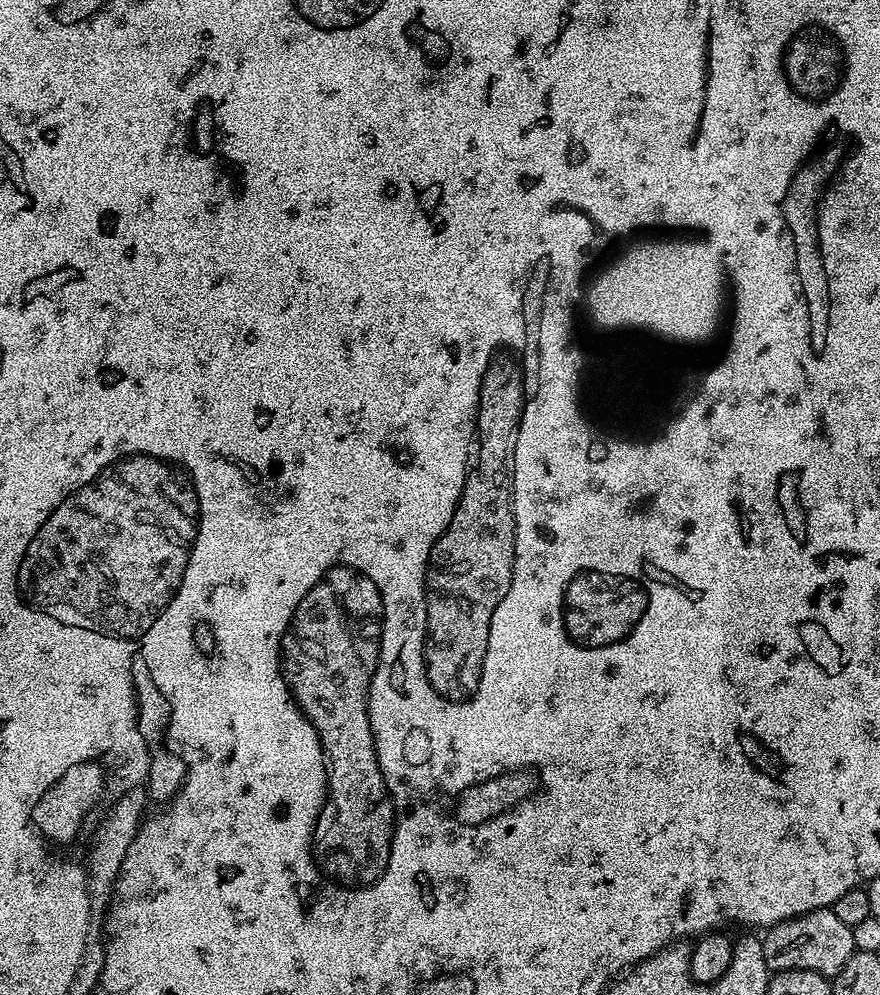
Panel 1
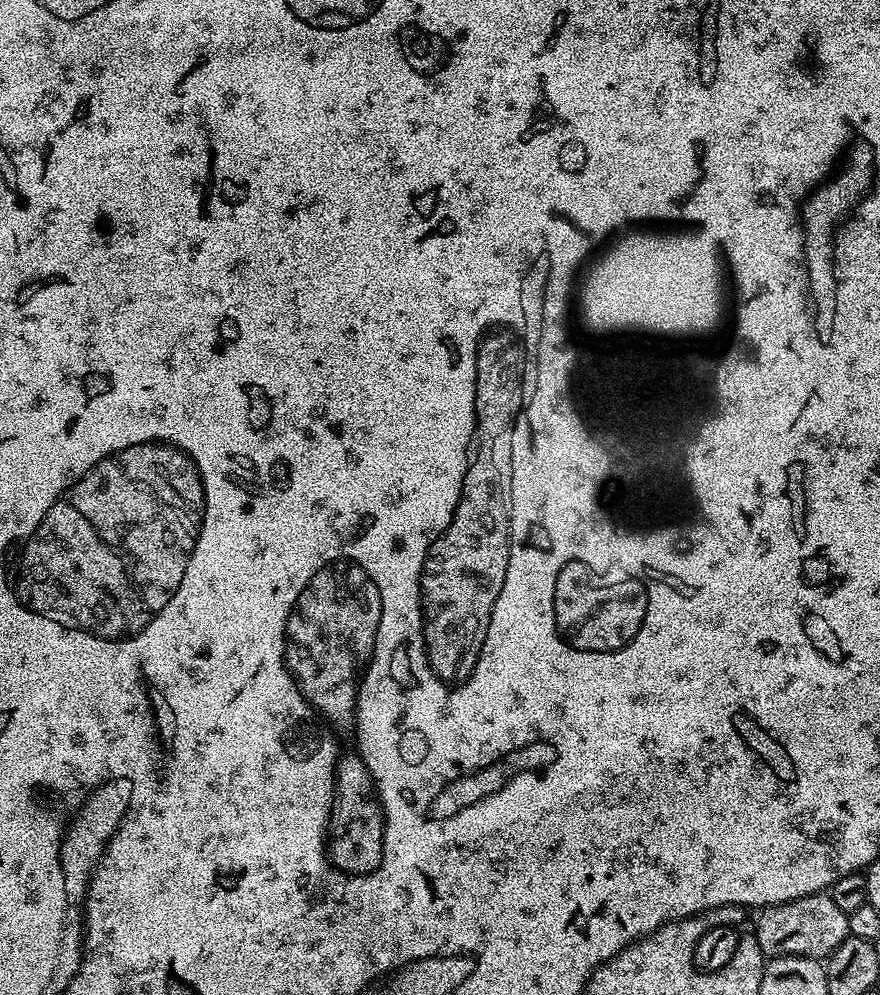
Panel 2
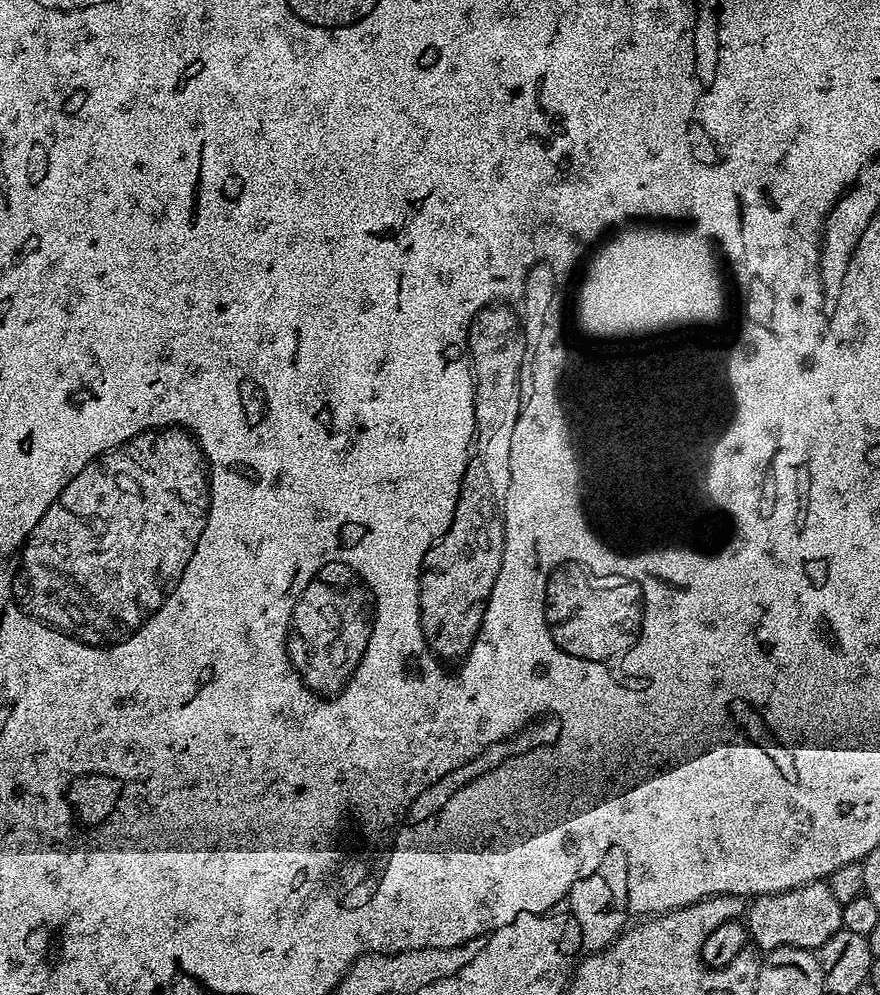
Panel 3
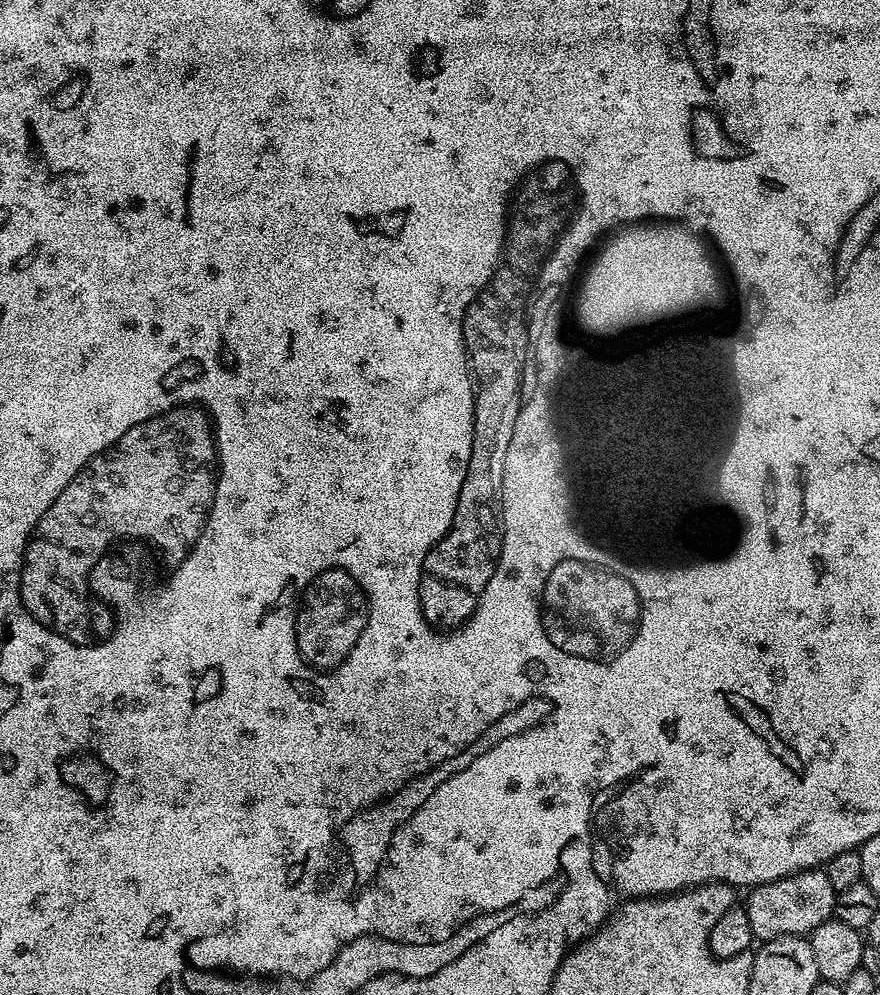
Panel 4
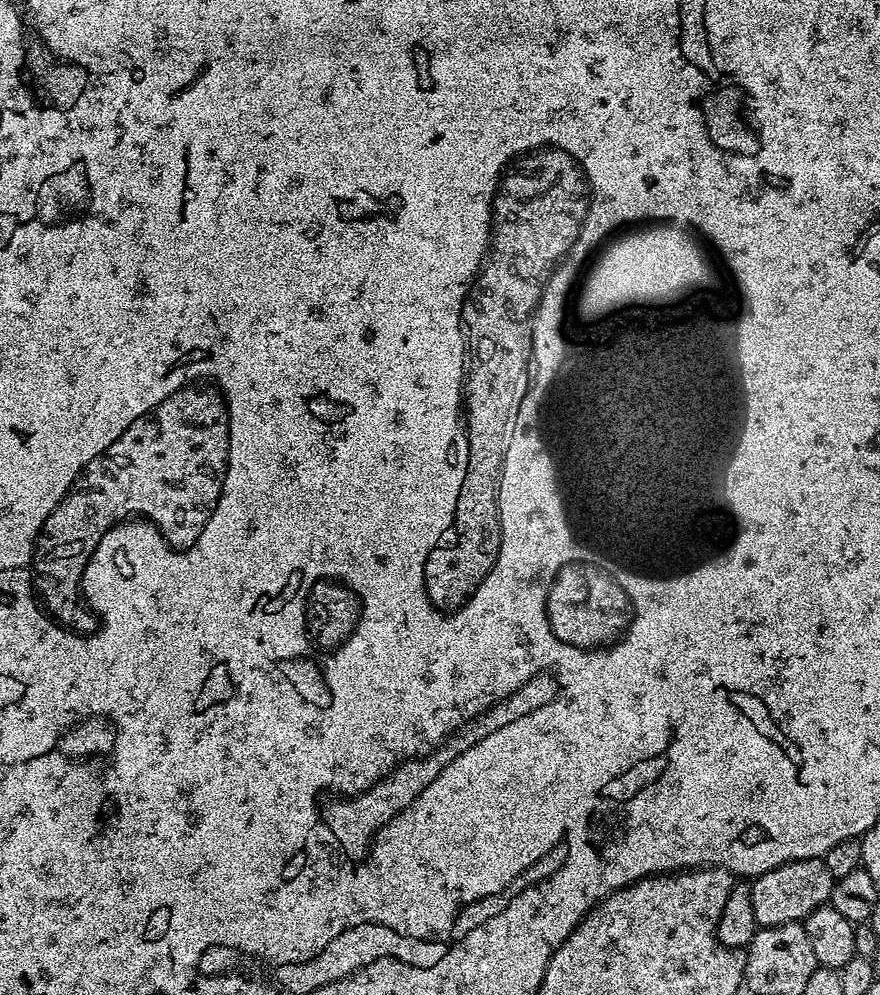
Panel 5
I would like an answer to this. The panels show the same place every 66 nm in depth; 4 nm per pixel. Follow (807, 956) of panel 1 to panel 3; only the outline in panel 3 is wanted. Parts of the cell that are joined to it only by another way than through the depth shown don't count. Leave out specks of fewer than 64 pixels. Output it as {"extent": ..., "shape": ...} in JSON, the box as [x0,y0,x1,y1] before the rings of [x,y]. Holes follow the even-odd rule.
{"extent":[746,883,844,954],"shape":[[[828,883],[807,884],[794,890],[755,897],[746,908],[746,927],[751,943],[757,944],[764,954],[776,948],[818,950],[844,927],[842,906],[838,898],[830,894]]]}

